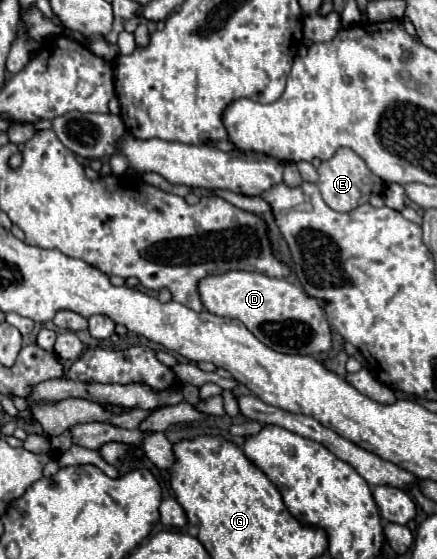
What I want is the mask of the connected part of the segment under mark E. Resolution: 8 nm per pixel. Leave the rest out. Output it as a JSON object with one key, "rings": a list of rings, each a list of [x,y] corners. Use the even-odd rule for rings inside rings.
{"rings":[[[340,148],[330,160],[324,160],[318,168],[318,176],[318,188],[324,202],[336,212],[352,212],[356,206],[366,204],[372,194],[382,194],[386,186],[378,176],[368,170],[366,162],[350,148]]]}

